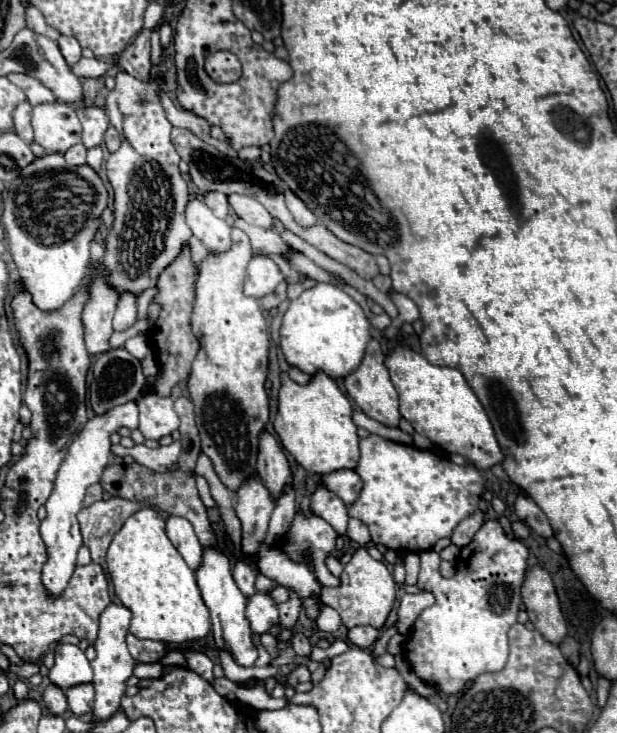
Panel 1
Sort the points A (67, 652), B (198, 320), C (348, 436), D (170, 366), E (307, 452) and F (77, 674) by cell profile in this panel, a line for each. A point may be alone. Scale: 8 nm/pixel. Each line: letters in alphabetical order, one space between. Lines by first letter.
A F
B
C E
D

